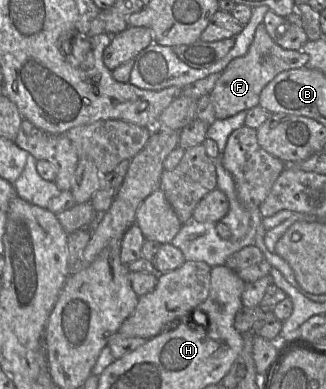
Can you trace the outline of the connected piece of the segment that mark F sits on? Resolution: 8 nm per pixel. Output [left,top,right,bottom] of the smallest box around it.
[209,24,309,119]

